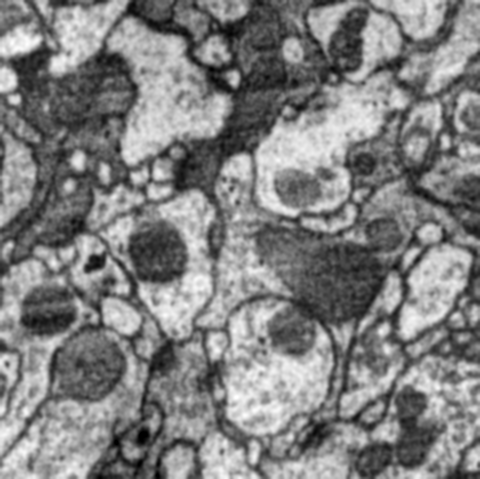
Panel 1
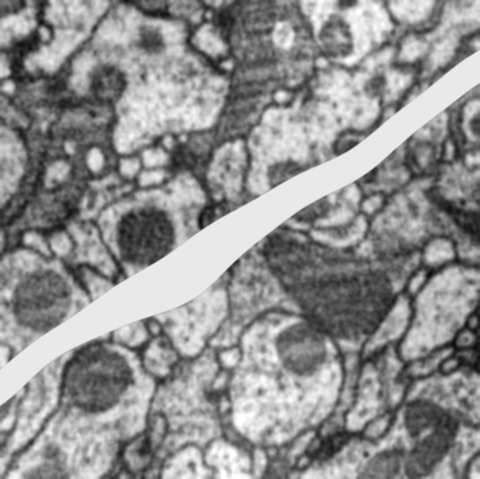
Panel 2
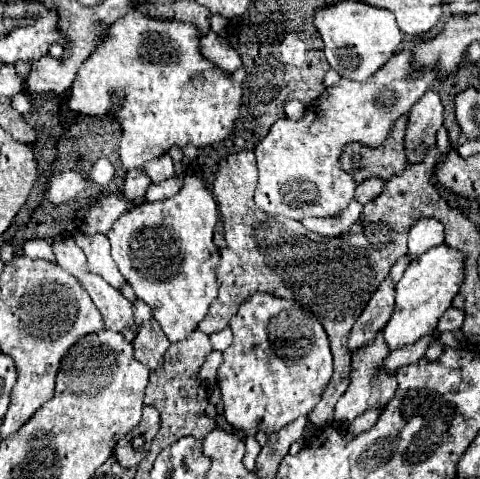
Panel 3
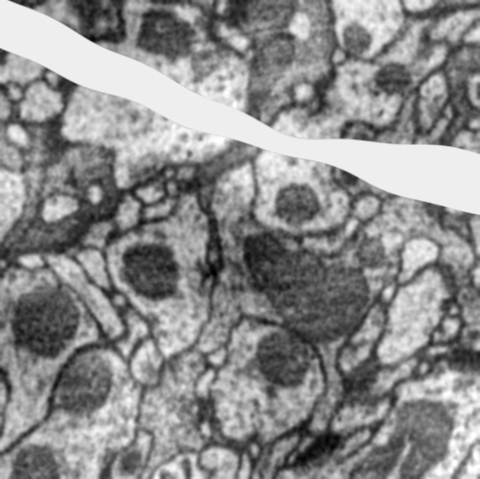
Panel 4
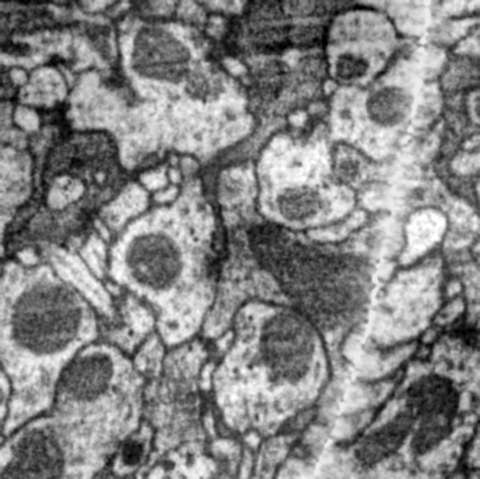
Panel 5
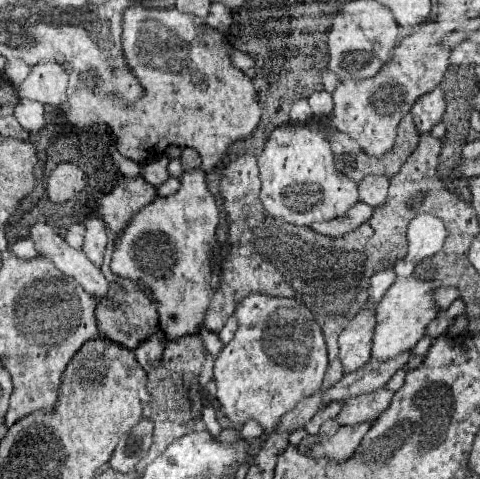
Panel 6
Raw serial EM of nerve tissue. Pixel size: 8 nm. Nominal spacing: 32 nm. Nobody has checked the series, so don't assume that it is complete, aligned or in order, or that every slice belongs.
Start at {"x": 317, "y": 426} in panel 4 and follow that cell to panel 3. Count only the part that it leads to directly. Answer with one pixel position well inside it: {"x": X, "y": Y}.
{"x": 334, "y": 277}

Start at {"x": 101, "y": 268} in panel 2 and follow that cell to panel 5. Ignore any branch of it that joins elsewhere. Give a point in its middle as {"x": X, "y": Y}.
{"x": 94, "y": 253}

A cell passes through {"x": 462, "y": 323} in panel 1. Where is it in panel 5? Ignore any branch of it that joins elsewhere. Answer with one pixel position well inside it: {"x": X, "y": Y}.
{"x": 455, "y": 310}

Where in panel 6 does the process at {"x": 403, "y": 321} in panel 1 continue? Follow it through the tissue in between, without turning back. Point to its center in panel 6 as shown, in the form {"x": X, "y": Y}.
{"x": 405, "y": 313}

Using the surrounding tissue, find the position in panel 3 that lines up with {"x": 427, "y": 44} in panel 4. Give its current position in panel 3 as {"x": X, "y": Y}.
{"x": 422, "y": 62}

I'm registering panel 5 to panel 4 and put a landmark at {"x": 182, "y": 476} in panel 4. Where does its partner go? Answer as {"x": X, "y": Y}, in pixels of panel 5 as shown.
{"x": 185, "y": 466}

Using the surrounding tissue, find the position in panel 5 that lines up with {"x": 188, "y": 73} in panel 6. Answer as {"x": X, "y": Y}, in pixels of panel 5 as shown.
{"x": 186, "y": 80}

